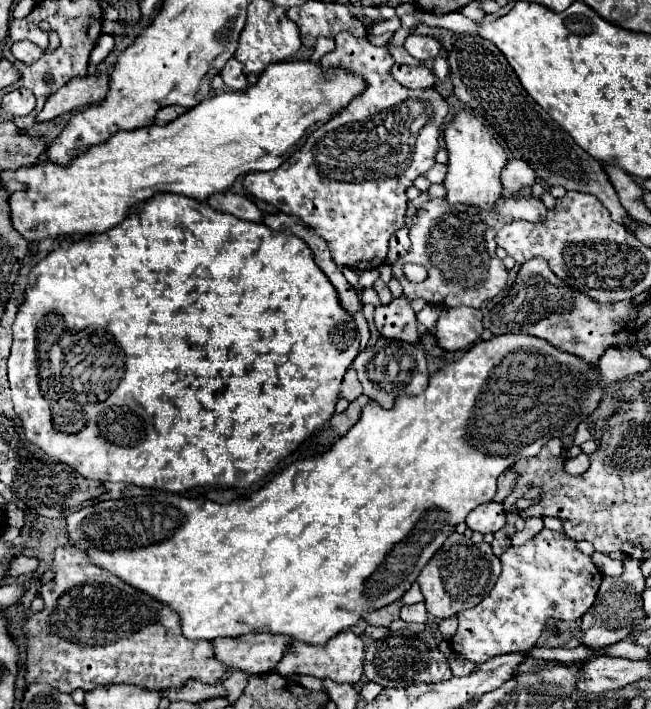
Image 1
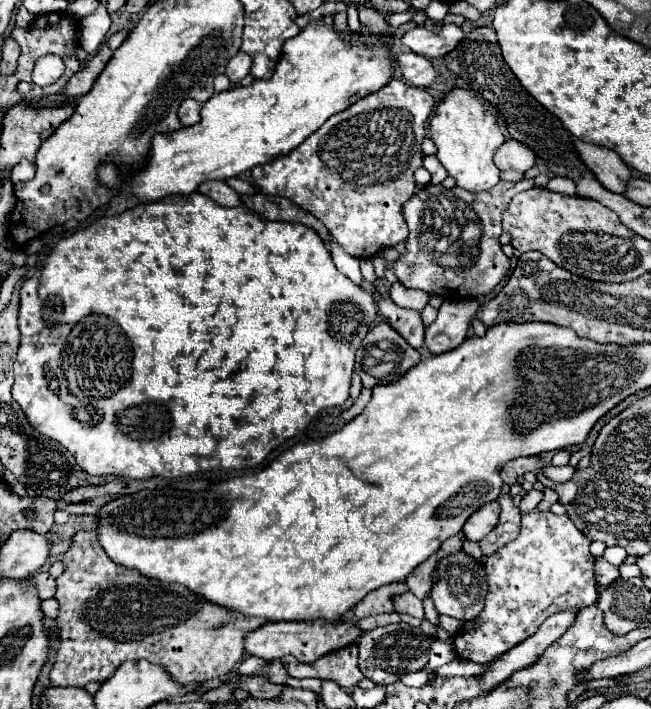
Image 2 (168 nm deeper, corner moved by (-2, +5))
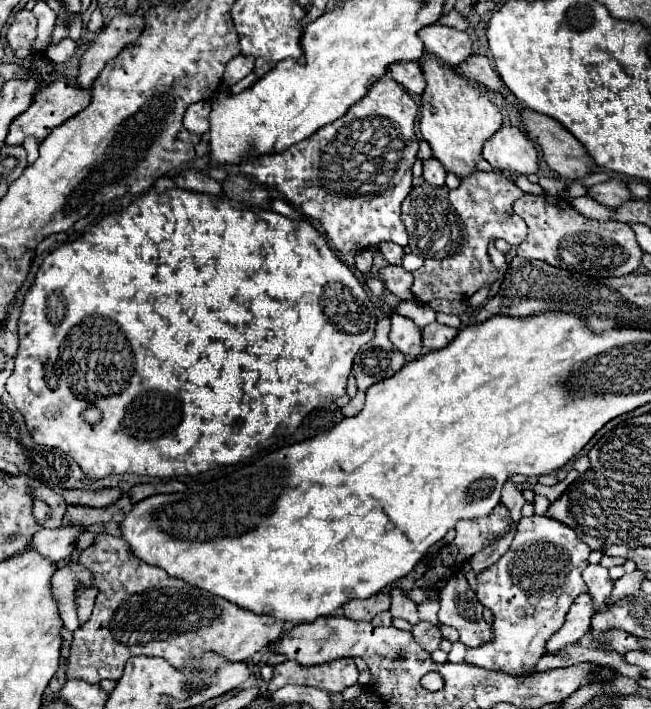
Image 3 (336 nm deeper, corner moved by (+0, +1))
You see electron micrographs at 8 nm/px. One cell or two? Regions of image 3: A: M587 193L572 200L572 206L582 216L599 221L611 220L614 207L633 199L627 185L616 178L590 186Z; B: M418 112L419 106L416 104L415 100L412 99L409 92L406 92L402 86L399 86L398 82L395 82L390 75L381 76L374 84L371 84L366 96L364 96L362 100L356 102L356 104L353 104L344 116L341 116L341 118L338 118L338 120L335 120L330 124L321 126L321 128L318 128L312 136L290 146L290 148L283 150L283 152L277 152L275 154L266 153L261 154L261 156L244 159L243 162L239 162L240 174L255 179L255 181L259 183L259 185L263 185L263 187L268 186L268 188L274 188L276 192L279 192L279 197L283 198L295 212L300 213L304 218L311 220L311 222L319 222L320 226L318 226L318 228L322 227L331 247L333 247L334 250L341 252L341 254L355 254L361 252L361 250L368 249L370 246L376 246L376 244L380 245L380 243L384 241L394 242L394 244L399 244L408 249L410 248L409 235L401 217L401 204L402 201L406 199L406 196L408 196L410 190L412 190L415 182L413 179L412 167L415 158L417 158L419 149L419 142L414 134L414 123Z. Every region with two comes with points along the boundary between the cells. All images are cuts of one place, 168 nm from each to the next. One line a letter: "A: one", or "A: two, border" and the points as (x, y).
A: two, border (586, 196), (599, 204), (612, 209)
B: one

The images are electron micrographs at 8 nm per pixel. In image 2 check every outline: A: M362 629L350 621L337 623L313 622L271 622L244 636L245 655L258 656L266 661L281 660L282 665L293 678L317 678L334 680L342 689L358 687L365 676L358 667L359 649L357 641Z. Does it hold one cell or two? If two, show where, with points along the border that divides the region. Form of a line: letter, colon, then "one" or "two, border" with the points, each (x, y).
A: two, border (356, 643), (351, 642), (331, 649), (311, 662), (300, 661), (291, 654), (280, 659)

